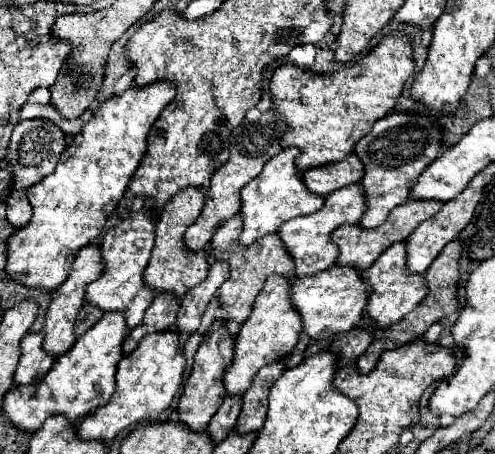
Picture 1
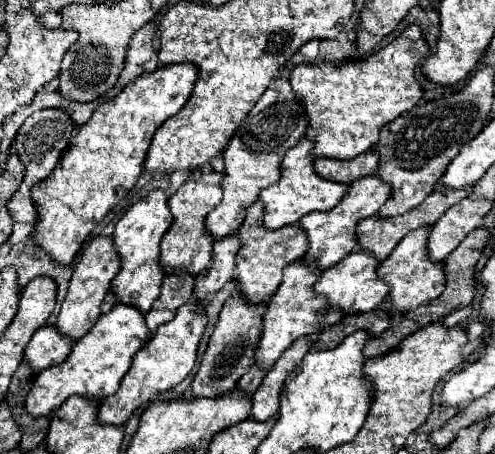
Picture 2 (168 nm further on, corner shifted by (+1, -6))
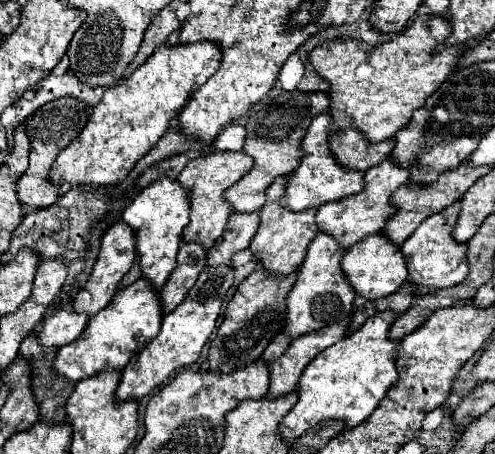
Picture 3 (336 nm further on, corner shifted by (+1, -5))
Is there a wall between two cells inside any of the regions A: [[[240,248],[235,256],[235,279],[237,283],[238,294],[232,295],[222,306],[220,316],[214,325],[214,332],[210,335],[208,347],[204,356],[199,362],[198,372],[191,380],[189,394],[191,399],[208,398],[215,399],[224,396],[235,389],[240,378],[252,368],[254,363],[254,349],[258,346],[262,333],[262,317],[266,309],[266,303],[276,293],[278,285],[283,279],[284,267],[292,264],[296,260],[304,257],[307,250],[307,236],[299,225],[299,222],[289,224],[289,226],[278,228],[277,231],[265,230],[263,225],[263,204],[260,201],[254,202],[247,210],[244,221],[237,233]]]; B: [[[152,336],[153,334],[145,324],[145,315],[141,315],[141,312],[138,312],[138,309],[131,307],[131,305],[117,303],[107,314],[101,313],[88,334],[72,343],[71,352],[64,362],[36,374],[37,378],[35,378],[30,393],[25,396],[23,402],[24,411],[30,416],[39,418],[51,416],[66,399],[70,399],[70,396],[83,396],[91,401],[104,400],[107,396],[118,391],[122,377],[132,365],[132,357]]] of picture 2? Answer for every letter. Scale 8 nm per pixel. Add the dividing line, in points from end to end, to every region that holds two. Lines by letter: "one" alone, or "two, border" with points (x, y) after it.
A: two, border (238, 294), (242, 295), (250, 303), (255, 304), (261, 301), (265, 303)
B: one

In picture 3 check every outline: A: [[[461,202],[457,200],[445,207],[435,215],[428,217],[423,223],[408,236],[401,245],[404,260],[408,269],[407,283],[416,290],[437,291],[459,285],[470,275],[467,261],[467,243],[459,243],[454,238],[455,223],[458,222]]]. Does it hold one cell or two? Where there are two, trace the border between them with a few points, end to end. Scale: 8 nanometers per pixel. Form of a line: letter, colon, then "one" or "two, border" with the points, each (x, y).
A: one

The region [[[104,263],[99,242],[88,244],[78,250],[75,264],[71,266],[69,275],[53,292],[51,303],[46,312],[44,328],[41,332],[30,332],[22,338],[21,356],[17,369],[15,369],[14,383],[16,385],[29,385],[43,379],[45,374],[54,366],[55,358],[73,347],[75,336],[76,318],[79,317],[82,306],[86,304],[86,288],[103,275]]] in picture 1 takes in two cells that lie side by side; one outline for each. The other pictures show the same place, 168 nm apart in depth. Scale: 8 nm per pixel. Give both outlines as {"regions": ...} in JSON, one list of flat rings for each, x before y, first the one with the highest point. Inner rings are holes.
{"regions":[[[99,242,88,244,88,246,78,250,75,264,71,266,66,280,53,292,51,303,49,303,49,308,46,312,45,325,42,330,44,333,43,348,49,352,49,354,52,354,52,356,61,356,61,354,68,352,68,350,73,347,77,339,74,332,76,328,76,318,79,317,82,306,86,304,86,288,91,282,98,280,99,277,103,275,103,271,104,263]],[[42,331,30,332,22,338,21,356,14,375,16,385,38,382,51,370,51,366,54,366,56,357,43,348,43,343,44,333]]]}

